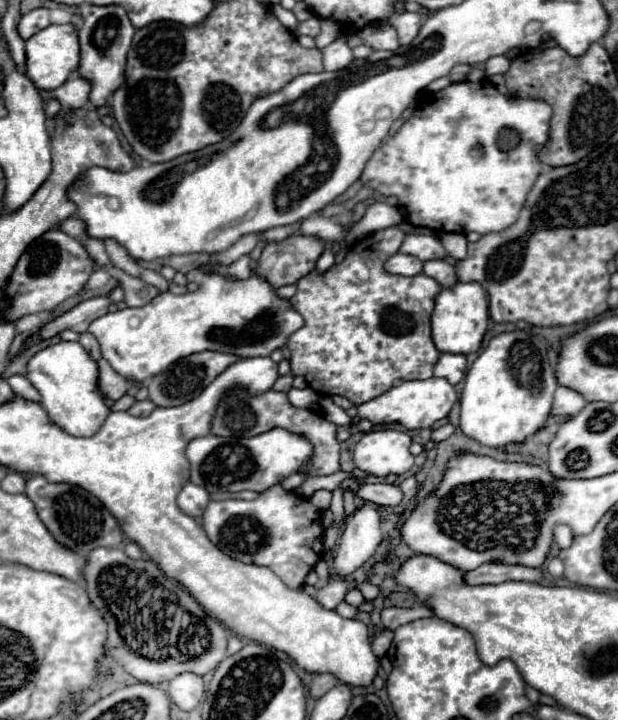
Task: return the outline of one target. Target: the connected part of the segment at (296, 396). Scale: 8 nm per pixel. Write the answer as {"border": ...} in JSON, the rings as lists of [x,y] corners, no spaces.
{"border":[[[309,386],[303,388],[303,390],[291,388],[291,390],[287,392],[287,396],[289,396],[289,402],[291,402],[295,408],[309,408],[313,402],[319,400],[319,394],[317,394],[315,390],[311,390]]]}

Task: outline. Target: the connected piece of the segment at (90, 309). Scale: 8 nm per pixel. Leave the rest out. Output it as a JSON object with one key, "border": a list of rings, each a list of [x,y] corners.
{"border":[[[91,298],[85,300],[81,304],[77,304],[73,310],[53,318],[51,322],[47,322],[41,330],[39,330],[39,338],[47,340],[47,338],[55,338],[59,336],[63,330],[75,330],[75,332],[85,332],[89,328],[89,324],[97,318],[101,318],[103,314],[107,314],[107,308],[111,304],[111,298]]]}

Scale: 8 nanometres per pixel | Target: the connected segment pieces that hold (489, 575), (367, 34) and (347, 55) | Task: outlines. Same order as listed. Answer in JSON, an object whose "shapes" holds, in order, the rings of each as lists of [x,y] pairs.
{"shapes":[[[[483,564],[465,574],[469,584],[499,584],[505,580],[523,580],[523,582],[541,582],[543,572],[527,566],[507,566],[507,564]]],[[[385,24],[385,26],[379,26],[379,28],[373,28],[373,26],[365,26],[357,32],[357,36],[363,40],[365,46],[373,48],[373,50],[391,50],[395,52],[399,48],[399,42],[397,42],[397,32],[393,30],[393,26]]],[[[343,40],[331,42],[329,46],[325,46],[321,50],[321,54],[323,54],[323,68],[329,70],[329,72],[343,70],[343,68],[347,68],[353,62],[351,48]]]]}

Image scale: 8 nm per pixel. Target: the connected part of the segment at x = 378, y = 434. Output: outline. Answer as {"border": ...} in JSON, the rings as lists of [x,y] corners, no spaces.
{"border":[[[395,428],[367,432],[355,446],[355,466],[365,474],[385,478],[389,474],[405,474],[413,466],[409,452],[411,436]]]}

